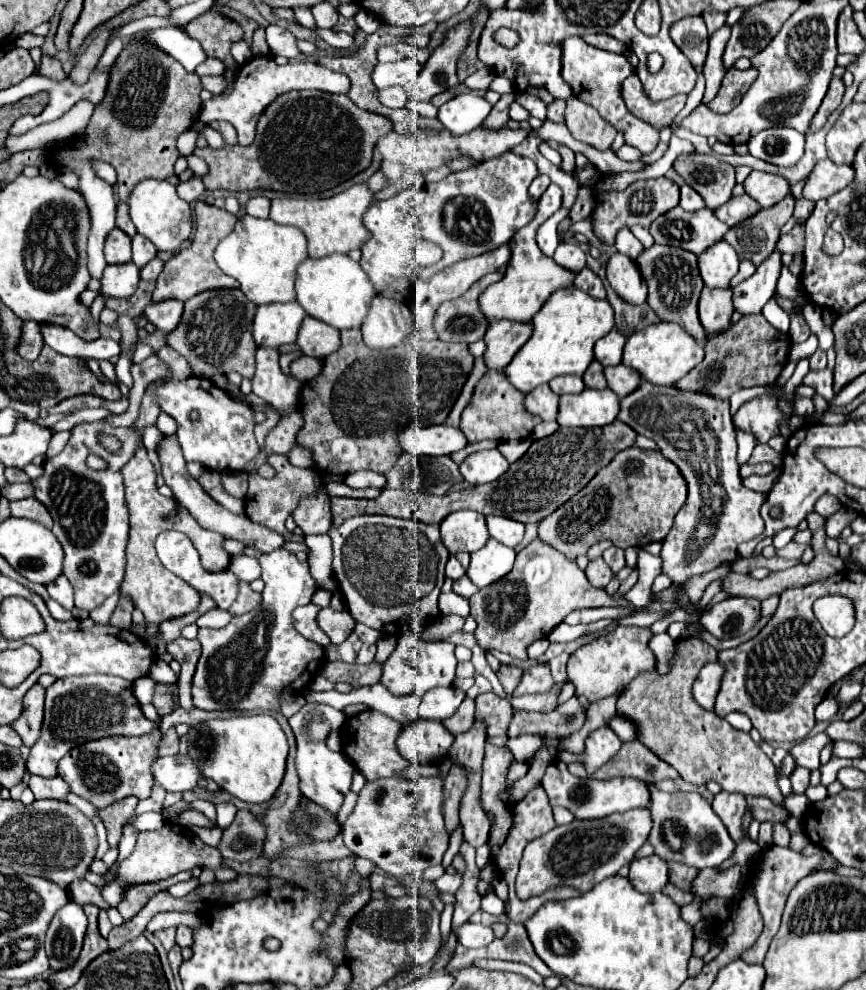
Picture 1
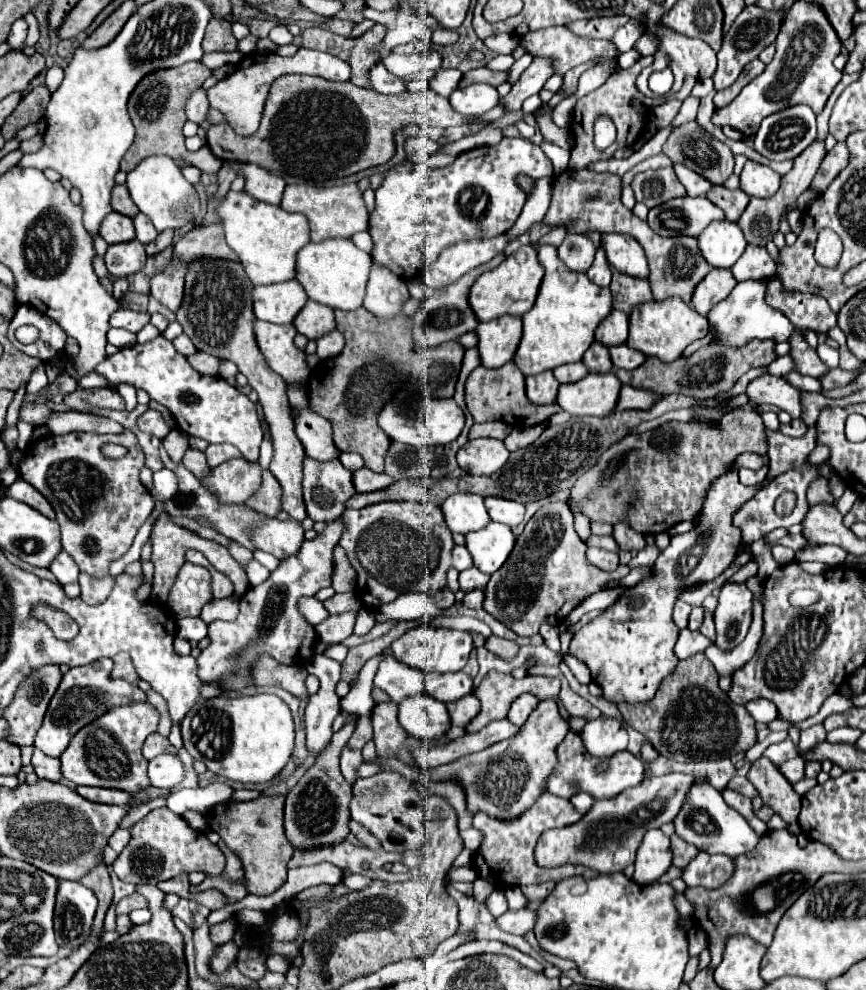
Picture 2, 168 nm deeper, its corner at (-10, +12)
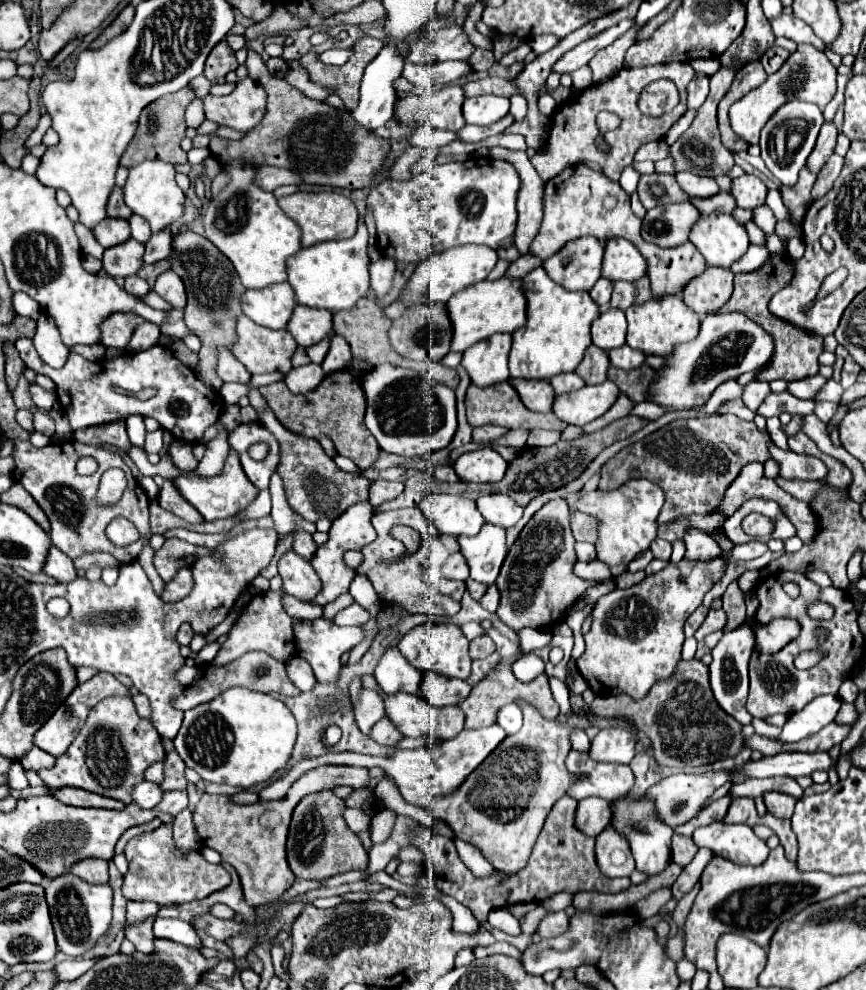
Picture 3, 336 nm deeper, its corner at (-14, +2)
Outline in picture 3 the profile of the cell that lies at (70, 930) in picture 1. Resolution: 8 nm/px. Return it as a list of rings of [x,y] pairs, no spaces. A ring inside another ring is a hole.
[[[66,872],[62,876],[56,876],[54,880],[46,880],[44,884],[46,902],[56,934],[58,948],[68,956],[82,956],[86,954],[94,942],[106,934],[110,920],[112,920],[112,886],[110,884],[88,884],[80,880],[78,876]]]

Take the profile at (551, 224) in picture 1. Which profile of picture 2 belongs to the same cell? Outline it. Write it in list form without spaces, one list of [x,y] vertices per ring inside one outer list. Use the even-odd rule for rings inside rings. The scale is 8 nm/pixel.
[[[542,244],[538,258],[544,264],[546,274],[534,308],[526,316],[522,316],[524,336],[514,356],[514,362],[524,376],[536,376],[562,364],[580,362],[584,352],[594,342],[594,332],[598,324],[612,312],[610,288],[600,288],[590,282],[586,274],[568,270],[558,258],[558,246]]]

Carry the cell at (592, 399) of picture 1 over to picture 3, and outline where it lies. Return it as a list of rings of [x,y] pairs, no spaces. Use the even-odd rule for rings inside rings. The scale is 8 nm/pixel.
[[[610,380],[596,386],[582,386],[576,392],[556,396],[552,412],[562,422],[582,428],[584,424],[602,416],[616,402],[618,394],[618,386]]]

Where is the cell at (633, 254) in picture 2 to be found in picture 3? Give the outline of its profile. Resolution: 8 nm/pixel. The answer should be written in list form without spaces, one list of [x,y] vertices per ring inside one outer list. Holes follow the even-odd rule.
[[[612,238],[604,246],[602,276],[608,280],[638,280],[646,274],[646,260],[638,248],[624,238]]]

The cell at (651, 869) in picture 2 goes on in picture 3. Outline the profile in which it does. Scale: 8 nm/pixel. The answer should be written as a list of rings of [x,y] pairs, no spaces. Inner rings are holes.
[[[640,794],[636,798],[622,796],[622,798],[614,800],[610,824],[628,840],[632,856],[636,860],[636,870],[654,876],[654,874],[660,874],[670,864],[670,838],[672,838],[674,830],[668,824],[664,824],[662,820],[658,820],[656,806],[646,794]]]

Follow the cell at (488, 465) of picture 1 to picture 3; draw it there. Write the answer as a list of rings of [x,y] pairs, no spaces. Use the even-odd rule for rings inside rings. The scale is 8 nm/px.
[[[492,448],[464,452],[452,464],[462,482],[498,482],[506,472],[506,460]]]

